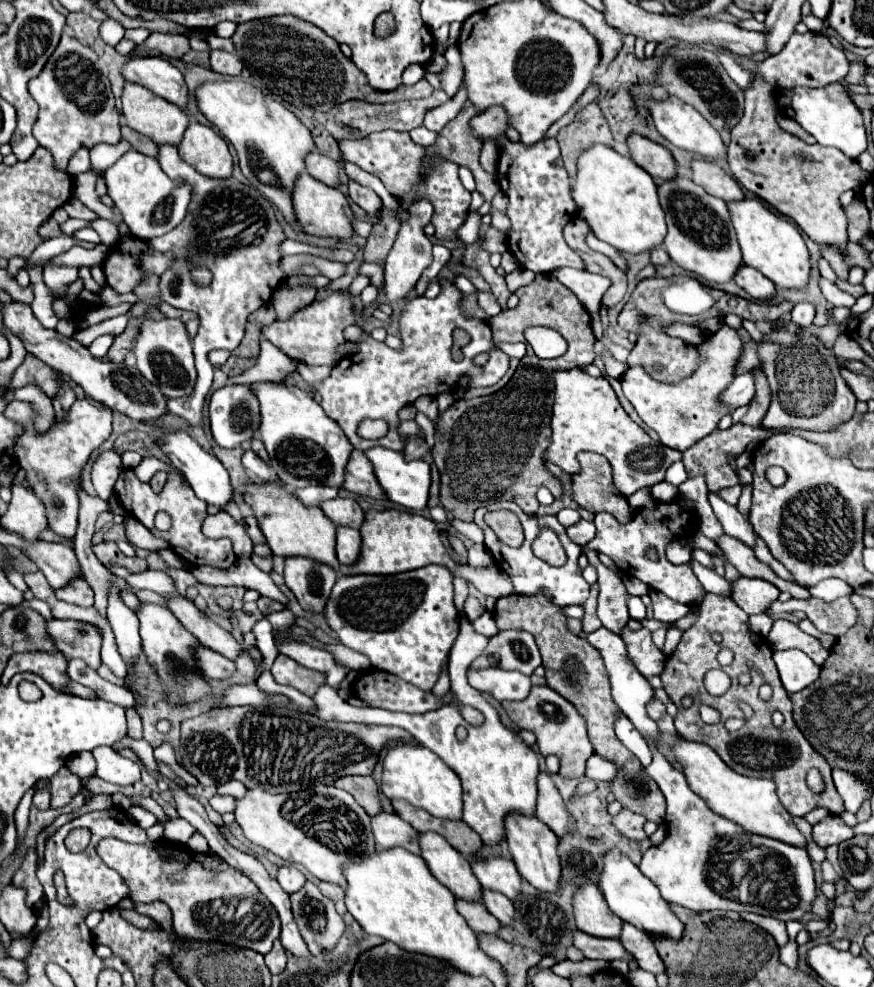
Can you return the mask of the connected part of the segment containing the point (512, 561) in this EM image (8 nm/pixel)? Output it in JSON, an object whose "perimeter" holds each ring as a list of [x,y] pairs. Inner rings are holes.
{"perimeter":[[[497,502],[497,504],[491,504],[491,506],[479,508],[479,510],[475,512],[475,524],[483,530],[483,534],[485,534],[485,546],[487,546],[487,550],[493,554],[495,564],[497,564],[503,572],[507,572],[507,574],[511,576],[515,594],[525,594],[525,596],[543,594],[543,596],[547,596],[547,600],[551,600],[551,602],[557,604],[557,606],[569,606],[569,604],[579,604],[579,606],[583,606],[583,604],[585,604],[585,600],[589,598],[589,584],[587,584],[585,578],[581,576],[581,568],[579,568],[579,564],[577,564],[577,560],[579,560],[579,556],[581,556],[583,550],[581,550],[581,546],[577,546],[575,542],[569,540],[569,536],[567,536],[567,532],[565,532],[565,526],[557,520],[557,516],[553,516],[553,514],[551,514],[551,516],[527,516],[515,502]],[[497,508],[507,508],[507,510],[517,512],[517,516],[519,516],[519,520],[521,520],[521,524],[523,524],[523,530],[525,530],[525,542],[523,542],[521,548],[505,546],[505,544],[495,536],[495,532],[485,524],[483,516],[485,516],[489,510],[497,510]],[[545,526],[553,528],[553,530],[559,534],[559,540],[563,542],[565,552],[567,552],[567,556],[569,556],[569,558],[567,558],[567,564],[563,564],[561,568],[549,566],[547,562],[539,560],[539,558],[533,554],[533,550],[531,550],[531,544],[533,544],[537,532],[539,532],[541,528],[545,528]]]}

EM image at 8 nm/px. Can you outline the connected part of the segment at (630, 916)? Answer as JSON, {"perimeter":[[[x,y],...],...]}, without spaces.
{"perimeter":[[[611,850],[603,856],[603,874],[599,878],[599,888],[601,888],[609,908],[621,920],[633,924],[635,928],[639,928],[647,934],[667,936],[667,938],[673,938],[673,940],[679,940],[683,936],[683,924],[671,912],[669,904],[661,898],[659,888],[647,876],[643,876],[643,872],[621,852]]]}

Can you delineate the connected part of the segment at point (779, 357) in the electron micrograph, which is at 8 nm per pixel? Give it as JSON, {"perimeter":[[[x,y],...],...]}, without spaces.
{"perimeter":[[[789,318],[771,322],[771,330],[757,340],[757,356],[769,380],[771,404],[763,418],[763,428],[805,428],[827,430],[855,412],[857,398],[841,378],[837,358],[817,336],[801,334],[803,328]]]}

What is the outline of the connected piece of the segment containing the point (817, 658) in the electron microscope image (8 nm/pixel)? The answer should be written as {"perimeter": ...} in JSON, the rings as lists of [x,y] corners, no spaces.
{"perimeter":[[[775,620],[767,640],[773,646],[773,650],[789,650],[789,648],[803,650],[819,666],[829,656],[829,650],[825,650],[817,638],[801,632],[799,626],[789,620]]]}

